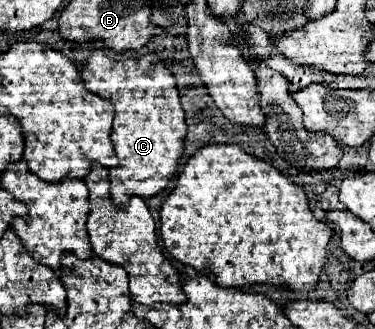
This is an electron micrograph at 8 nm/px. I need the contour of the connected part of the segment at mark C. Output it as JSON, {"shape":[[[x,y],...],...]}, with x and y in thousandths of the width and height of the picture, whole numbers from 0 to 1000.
{"shape":[[[251,149],[219,216],[219,246],[240,283],[293,301],[309,325],[299,435],[320,502],[293,514],[304,623],[336,623],[352,593],[395,605],[432,587],[475,514],[496,422],[496,368],[464,228],[421,173],[416,191],[395,179],[304,185],[277,155]]]}

